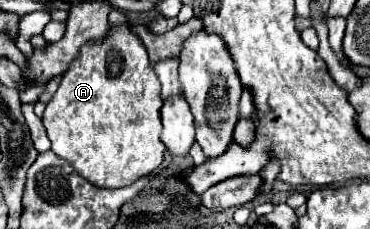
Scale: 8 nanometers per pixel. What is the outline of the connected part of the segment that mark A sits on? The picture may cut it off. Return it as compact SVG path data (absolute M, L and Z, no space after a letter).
M130 23L112 25L104 39L84 43L78 51L78 57L62 73L60 87L48 101L42 117L42 123L52 141L52 151L66 159L90 183L108 189L126 187L136 179L150 175L160 167L166 151L164 143L160 141L160 81L152 69L144 43L130 29Z

